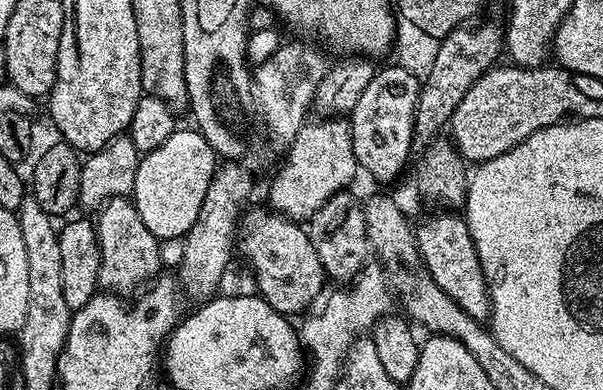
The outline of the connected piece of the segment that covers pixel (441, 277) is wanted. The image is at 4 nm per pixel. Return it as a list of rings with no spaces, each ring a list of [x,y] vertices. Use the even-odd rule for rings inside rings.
[[[436,210],[419,225],[415,225],[416,250],[419,259],[428,267],[427,275],[438,287],[470,318],[484,322],[492,315],[492,303],[488,293],[488,279],[484,276],[482,262],[478,258],[478,250],[474,246],[474,238],[468,229],[467,219],[452,210]]]

